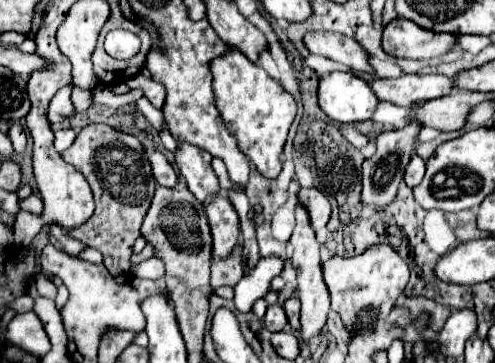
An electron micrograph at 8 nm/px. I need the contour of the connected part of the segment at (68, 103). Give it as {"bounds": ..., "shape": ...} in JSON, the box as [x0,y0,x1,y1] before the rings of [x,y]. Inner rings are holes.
{"bounds":[49,85,75,125],"shape":[[[71,85],[63,87],[57,91],[57,95],[51,99],[49,103],[49,121],[53,125],[57,123],[63,123],[65,119],[69,119],[73,115],[75,107],[73,107],[73,101],[71,101]]]}

